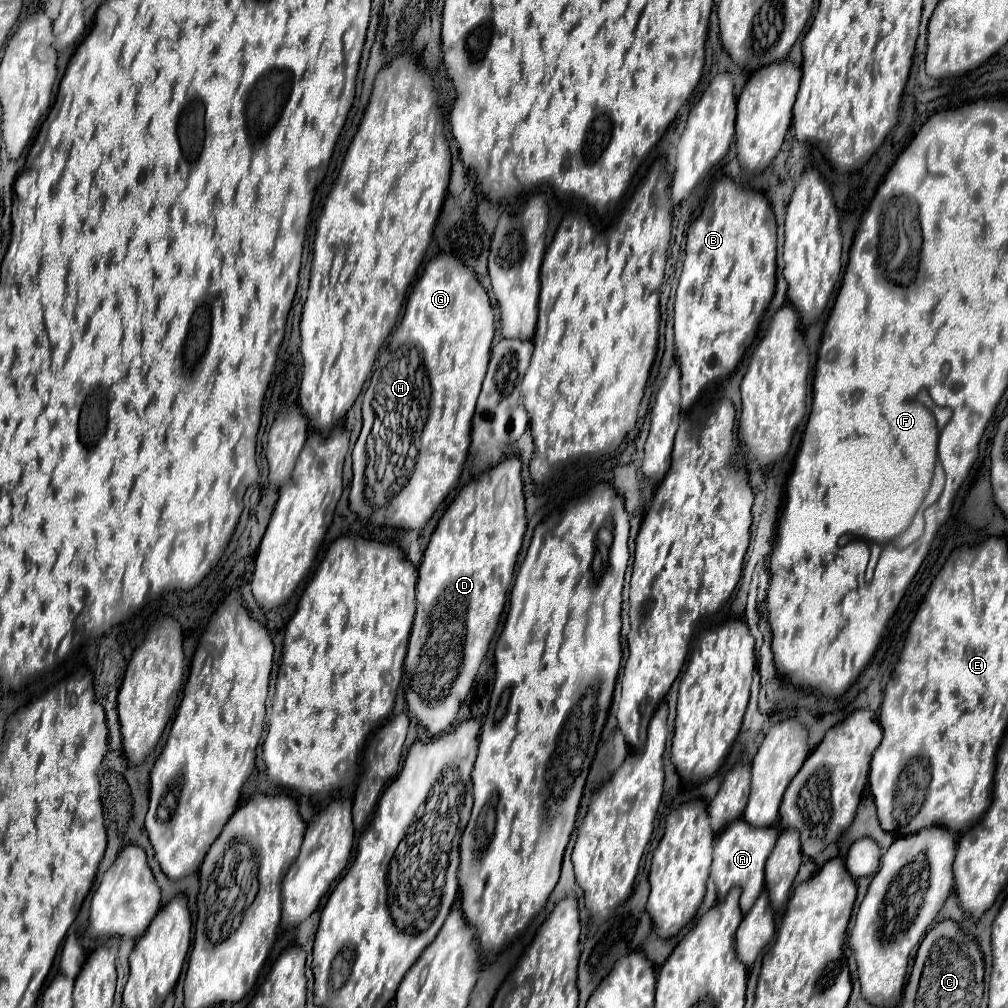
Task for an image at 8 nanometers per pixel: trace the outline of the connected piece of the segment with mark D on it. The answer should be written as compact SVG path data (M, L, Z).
M508 456L500 466L488 470L488 474L476 476L466 484L454 502L448 506L444 516L434 530L430 544L424 552L422 564L418 568L418 610L412 626L412 636L406 654L406 704L408 712L430 732L446 732L466 700L468 692L474 686L478 668L488 652L490 640L498 628L510 584L514 580L514 568L518 552L522 548L526 532L526 514L524 514L524 492L520 476L518 456Z

